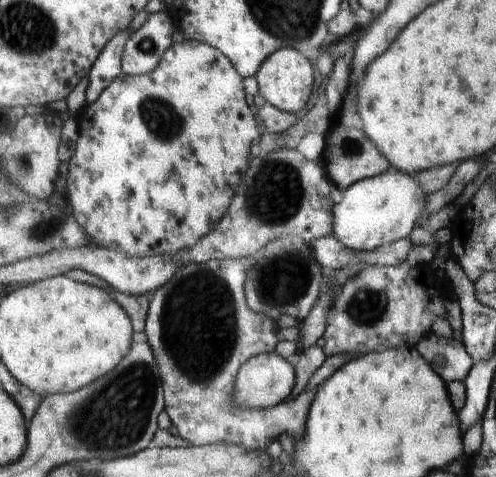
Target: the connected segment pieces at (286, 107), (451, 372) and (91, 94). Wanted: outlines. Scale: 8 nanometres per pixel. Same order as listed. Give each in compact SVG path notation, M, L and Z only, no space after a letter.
M280 48L280 50L274 51L266 58L255 74L259 93L272 106L286 112L298 114L298 111L306 106L310 94L312 94L314 71L311 64L312 61L309 61L299 50Z
M430 333L417 345L417 350L445 383L465 381L475 366L463 344L452 337L438 338Z
M118 32L104 50L100 58L93 64L93 68L88 76L86 89L86 100L88 103L94 102L100 93L114 80L121 70L121 58L126 42L128 42L130 32Z

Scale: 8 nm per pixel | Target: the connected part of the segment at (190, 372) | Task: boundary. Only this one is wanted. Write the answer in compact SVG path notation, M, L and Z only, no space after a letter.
M253 257L186 263L186 266L182 266L166 284L157 288L149 297L145 333L162 378L164 410L170 417L171 424L178 429L178 434L190 444L236 444L246 450L257 450L269 446L270 440L277 440L284 432L298 444L306 432L308 410L314 402L318 387L304 389L296 398L281 406L254 410L242 410L234 406L234 380L241 364L252 357L274 353L275 346L279 343L276 338L276 321L252 311L245 300L244 285L252 264Z

